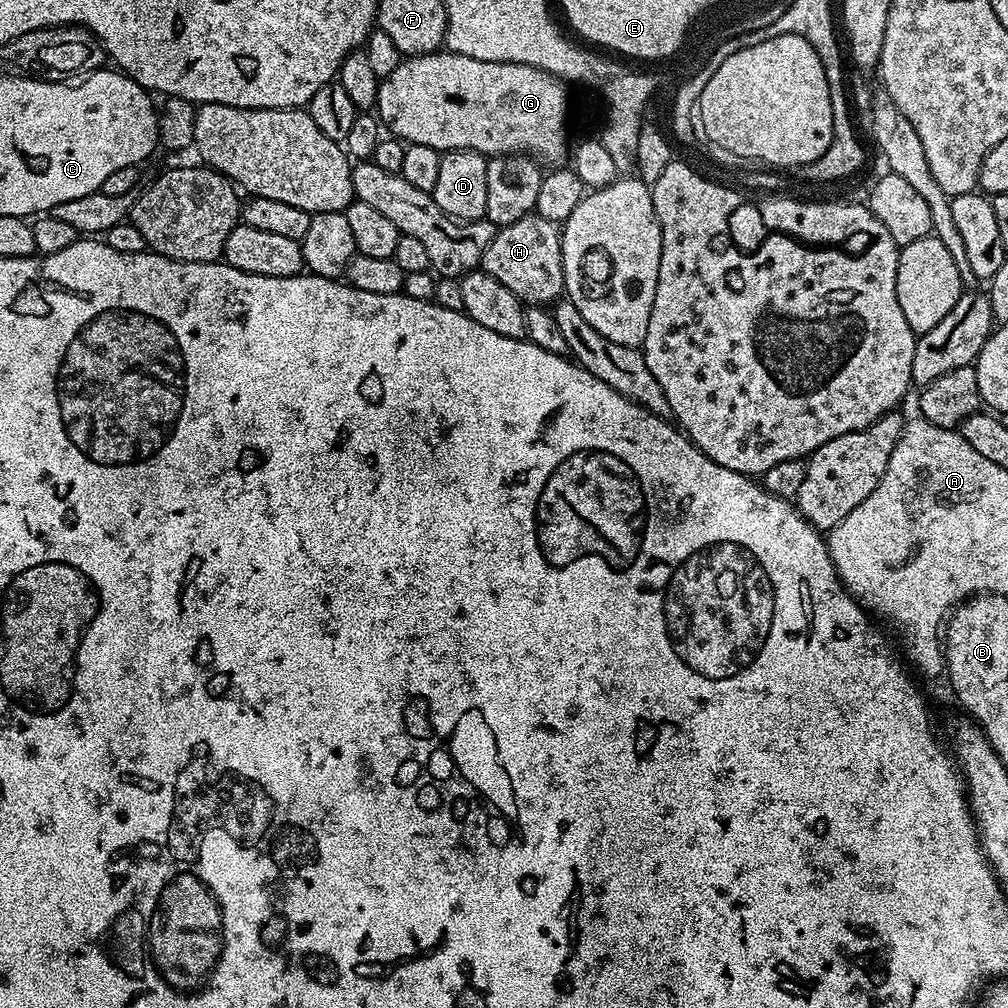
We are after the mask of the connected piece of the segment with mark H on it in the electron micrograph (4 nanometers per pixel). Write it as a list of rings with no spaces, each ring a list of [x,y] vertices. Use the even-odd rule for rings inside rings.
[[[529,214],[518,218],[518,222],[503,225],[497,231],[490,246],[486,246],[486,254],[482,254],[480,268],[498,278],[525,305],[551,305],[565,295],[560,234],[561,229],[554,222],[541,216]]]

